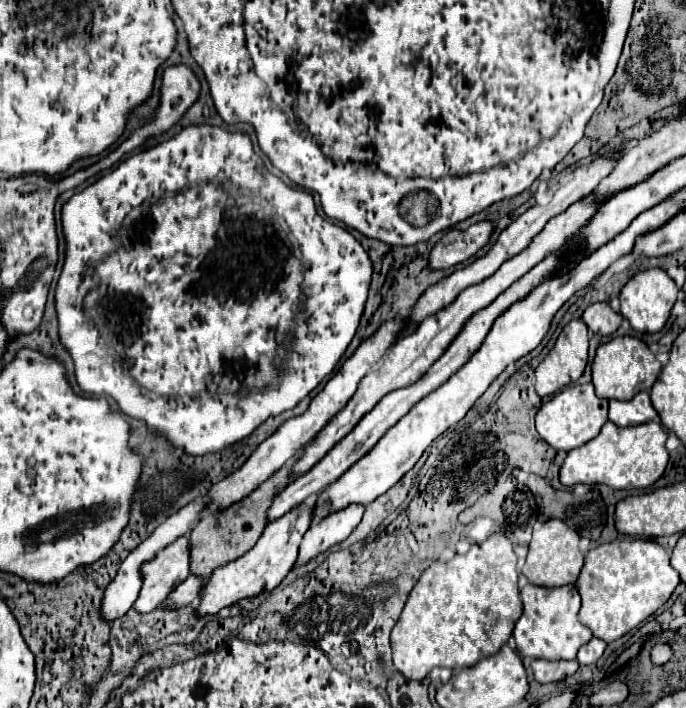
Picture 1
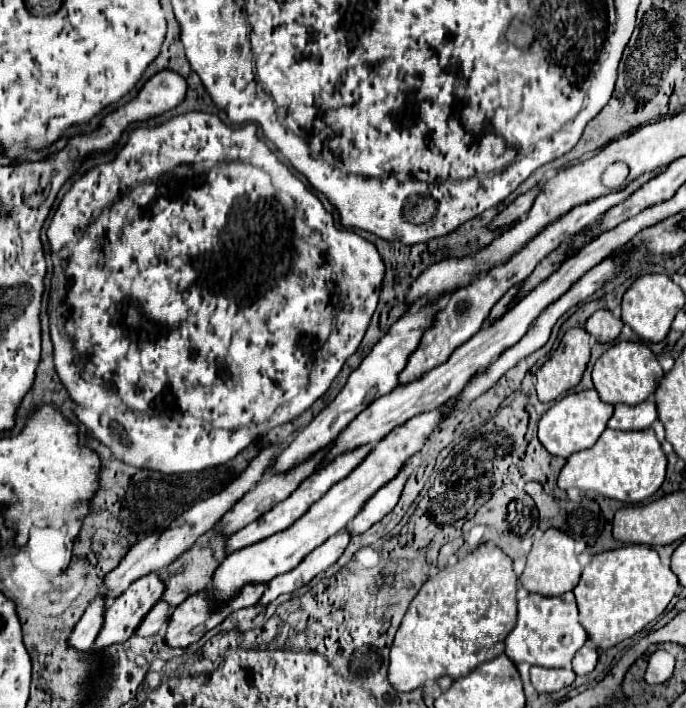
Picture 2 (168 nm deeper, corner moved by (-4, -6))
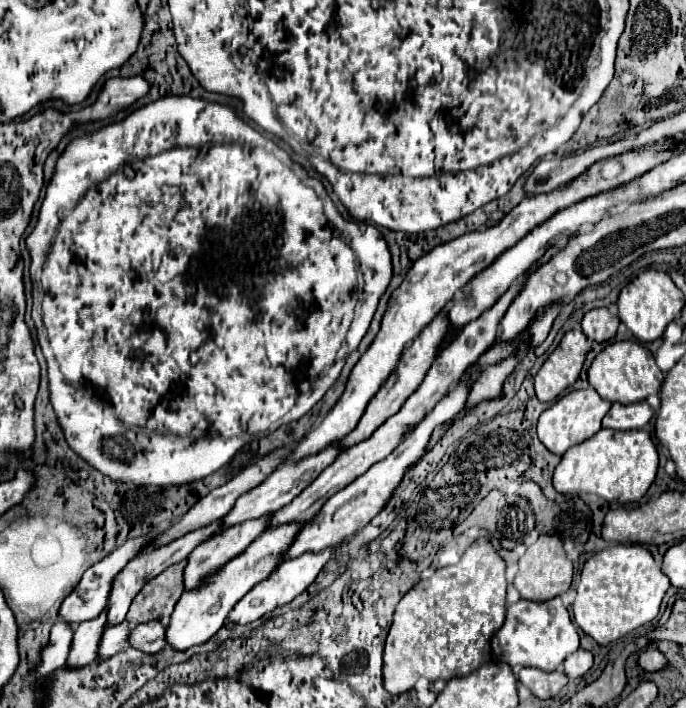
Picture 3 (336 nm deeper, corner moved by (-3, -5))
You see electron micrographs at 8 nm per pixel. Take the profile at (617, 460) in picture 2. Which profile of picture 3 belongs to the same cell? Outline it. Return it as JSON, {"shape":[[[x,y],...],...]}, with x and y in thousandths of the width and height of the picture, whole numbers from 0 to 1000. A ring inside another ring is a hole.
{"shape":[[[875,607],[854,624],[834,630],[819,644],[808,664],[808,689],[819,698],[841,698],[854,712],[860,712],[860,696],[901,712],[915,712],[933,706],[948,684],[953,681],[959,664],[959,638],[942,607]]]}

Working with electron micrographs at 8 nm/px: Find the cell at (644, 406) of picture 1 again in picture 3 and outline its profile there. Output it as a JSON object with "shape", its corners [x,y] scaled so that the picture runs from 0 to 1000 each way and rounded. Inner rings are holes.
{"shape":[[[927,568],[927,571],[892,571],[892,579],[886,579],[883,590],[878,593],[878,605],[895,605],[895,607],[930,607],[939,605],[948,590],[950,590],[953,579],[948,576],[948,571],[939,568]]]}

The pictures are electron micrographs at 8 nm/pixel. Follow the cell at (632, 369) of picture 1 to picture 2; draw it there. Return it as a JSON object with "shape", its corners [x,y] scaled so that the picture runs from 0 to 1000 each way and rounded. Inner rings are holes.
{"shape":[[[902,482],[897,487],[891,487],[864,516],[864,541],[867,549],[876,561],[876,566],[899,572],[899,569],[911,569],[911,572],[931,572],[940,564],[946,564],[961,538],[966,535],[966,521],[958,510],[958,504],[952,501],[952,496],[931,484],[931,482]]]}

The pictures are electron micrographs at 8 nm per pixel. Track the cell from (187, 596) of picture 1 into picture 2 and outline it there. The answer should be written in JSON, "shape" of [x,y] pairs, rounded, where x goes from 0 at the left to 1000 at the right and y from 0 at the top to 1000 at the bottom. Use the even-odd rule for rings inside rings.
{"shape":[[[232,852],[229,857],[217,863],[217,869],[208,874],[197,897],[220,900],[220,897],[243,891],[243,869],[249,869],[249,857],[243,857],[243,852]]]}

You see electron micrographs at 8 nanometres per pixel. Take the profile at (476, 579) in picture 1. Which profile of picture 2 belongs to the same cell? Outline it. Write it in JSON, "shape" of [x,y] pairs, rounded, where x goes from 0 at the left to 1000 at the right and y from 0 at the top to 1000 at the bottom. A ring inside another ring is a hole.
{"shape":[[[704,767],[678,790],[666,792],[660,801],[649,801],[637,812],[625,815],[614,835],[599,849],[587,880],[570,911],[567,936],[567,965],[579,976],[602,976],[617,970],[620,962],[655,953],[660,959],[678,956],[695,939],[722,931],[736,922],[736,900],[751,886],[754,874],[754,812],[748,806],[748,792],[722,767]]]}

